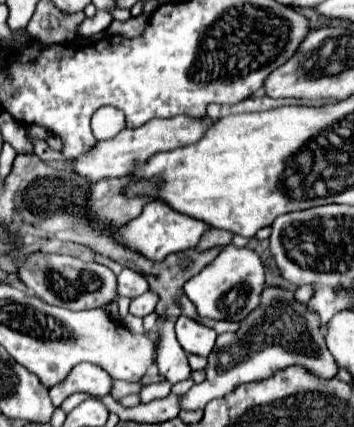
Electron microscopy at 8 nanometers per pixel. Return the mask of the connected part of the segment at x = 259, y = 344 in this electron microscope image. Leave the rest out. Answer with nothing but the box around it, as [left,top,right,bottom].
[180,287,336,411]

